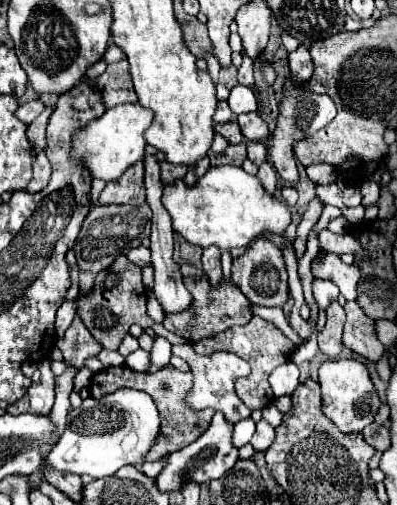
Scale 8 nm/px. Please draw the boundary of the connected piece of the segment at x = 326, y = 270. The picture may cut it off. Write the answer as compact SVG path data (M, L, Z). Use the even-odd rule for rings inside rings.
M325 252L323 260L319 260L319 264L311 262L311 272L313 278L321 278L321 280L331 280L333 284L339 286L341 294L345 296L345 300L355 300L357 298L357 282L361 278L361 272L355 264L347 266L341 256L333 254L333 252Z

